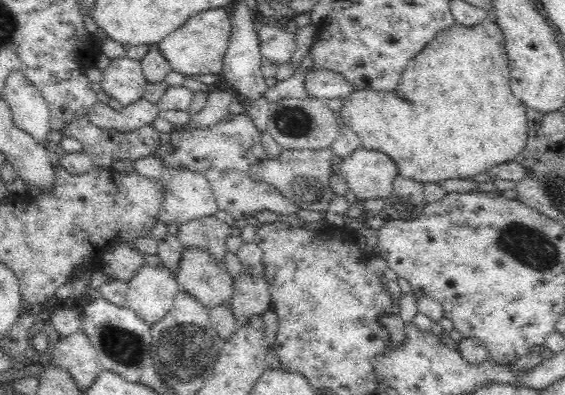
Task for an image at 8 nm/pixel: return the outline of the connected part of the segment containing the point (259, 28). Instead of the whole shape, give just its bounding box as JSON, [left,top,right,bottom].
[255,23,296,65]

